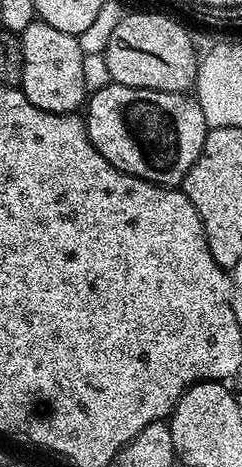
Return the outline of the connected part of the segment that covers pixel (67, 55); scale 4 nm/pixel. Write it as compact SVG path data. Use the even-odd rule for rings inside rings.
M39 18L19 35L24 52L24 68L19 87L25 97L39 106L39 110L58 114L76 113L87 100L87 89L83 82L86 55L81 52L78 37L63 34L63 30L55 30L55 26L47 26L47 22Z

